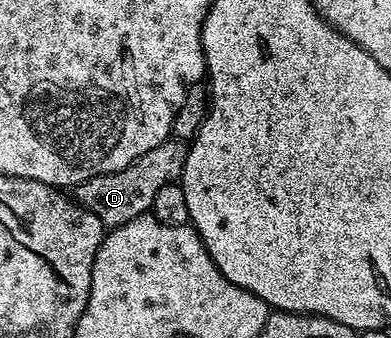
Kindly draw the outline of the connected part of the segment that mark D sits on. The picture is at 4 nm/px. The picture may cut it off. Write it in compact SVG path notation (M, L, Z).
M169 138L157 148L152 148L140 156L134 164L118 172L104 173L102 176L84 181L73 189L73 197L80 206L94 212L106 228L120 226L127 220L132 220L134 216L147 213L160 190L170 183L173 185L179 181L187 155L187 145L181 139Z

